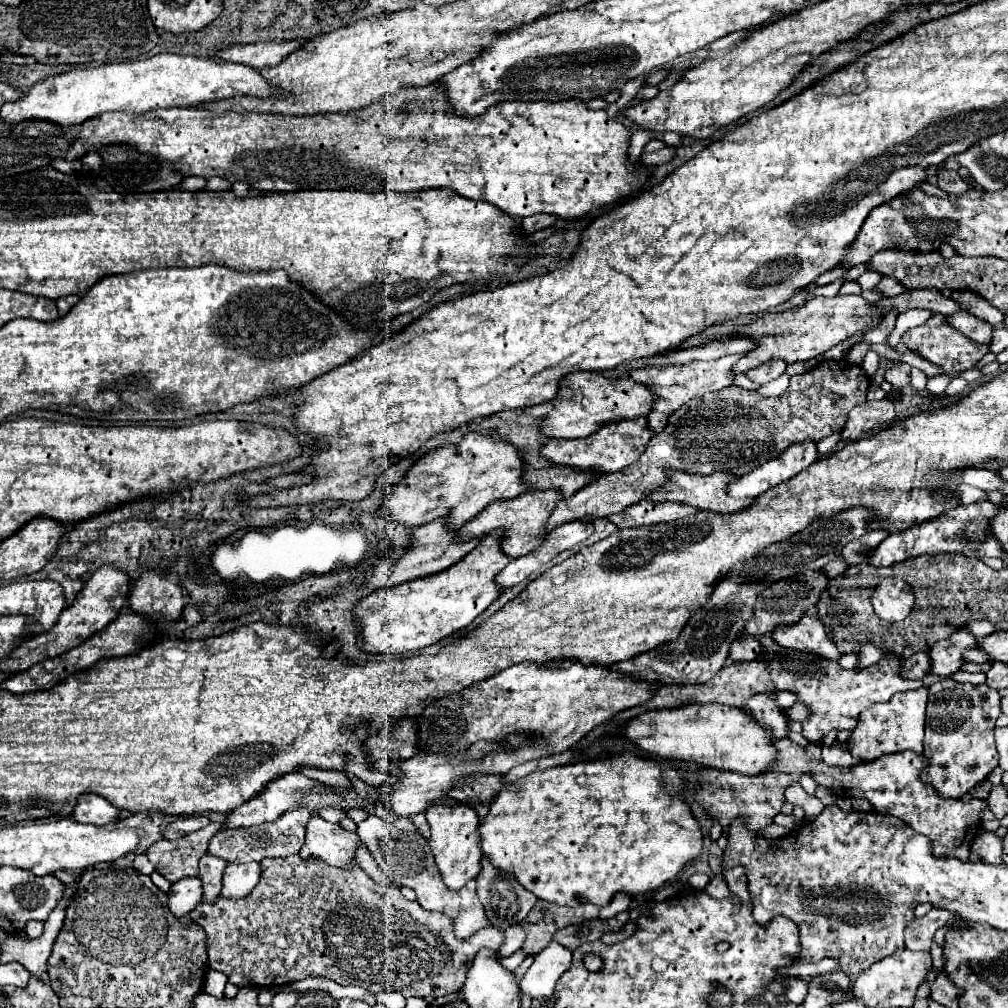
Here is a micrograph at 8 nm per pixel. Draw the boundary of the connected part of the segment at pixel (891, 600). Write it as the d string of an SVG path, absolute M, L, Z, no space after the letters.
M884 577L872 593L872 607L884 621L902 621L912 611L912 605L914 591L898 577Z

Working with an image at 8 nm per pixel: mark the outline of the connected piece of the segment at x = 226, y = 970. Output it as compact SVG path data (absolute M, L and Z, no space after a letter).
M300 855L266 858L260 861L260 867L262 867L260 883L256 885L256 889L248 897L244 897L240 901L224 901L224 897L218 897L216 903L204 903L202 901L190 913L190 919L194 923L202 925L202 929L206 931L210 969L224 973L228 977L228 981L234 983L236 987L282 987L282 985L290 985L294 981L302 981L302 979L306 979L306 975L318 975L318 977L332 979L338 985L358 985L358 987L364 987L372 993L388 989L388 991L400 991L402 995L414 995L414 993L448 995L448 993L462 989L462 985L466 981L466 973L472 967L472 959L476 957L476 953L480 949L494 949L496 951L500 947L502 939L504 939L504 933L498 927L484 927L484 929L480 929L480 933L474 933L474 937L456 939L454 933L452 933L452 923L448 921L448 917L440 917L440 913L428 913L426 909L422 909L418 901L408 901L400 893L400 889L396 893L396 889L386 889L386 887L378 885L360 867L352 867L352 869L344 871L344 869L336 869L336 867L326 865L321 859L302 859Z

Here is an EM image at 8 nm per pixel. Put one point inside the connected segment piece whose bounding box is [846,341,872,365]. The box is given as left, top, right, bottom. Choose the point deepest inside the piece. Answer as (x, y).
(858, 352)

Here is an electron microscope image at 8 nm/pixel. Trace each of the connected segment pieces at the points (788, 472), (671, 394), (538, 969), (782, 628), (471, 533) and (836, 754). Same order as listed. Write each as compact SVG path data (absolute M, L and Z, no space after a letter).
M804 441L800 445L788 447L780 457L766 461L764 465L758 465L750 473L734 479L728 483L728 495L730 497L758 497L770 487L784 483L792 477L796 477L800 471L810 467L818 459L816 443Z
M726 355L726 357L720 357L716 361L690 361L690 363L680 365L680 367L660 367L660 369L646 369L646 371L634 371L634 373L620 373L618 379L630 377L632 381L642 383L650 389L654 403L652 403L652 411L646 415L646 421L648 421L646 425L654 435L658 435L664 431L668 417L676 409L680 409L684 403L688 403L690 399L700 397L704 393L720 391L720 389L732 385L732 379L734 379L732 367L738 359L740 359L740 355Z
M552 941L544 951L534 957L532 967L520 979L520 993L530 999L552 997L560 975L570 967L572 951Z
M800 617L800 621L790 625L778 625L772 633L772 639L778 645L792 647L792 649L812 649L820 653L820 657L828 657L836 661L840 657L840 651L836 645L826 637L824 627L814 617Z
M548 489L548 491L524 491L514 499L496 501L496 503L488 505L480 515L476 515L472 521L468 521L468 525L458 529L458 541L492 535L494 531L500 529L504 533L504 537L500 541L500 549L506 557L518 559L522 555L528 555L532 549L536 549L540 545L542 537L546 535L544 521L548 521L550 513L552 513L552 505L556 505L556 501L560 501L560 499L562 499L560 491Z
M822 745L822 761L834 767L852 767L862 763L862 761L856 761L856 757L852 757L846 747L842 749L838 745Z

